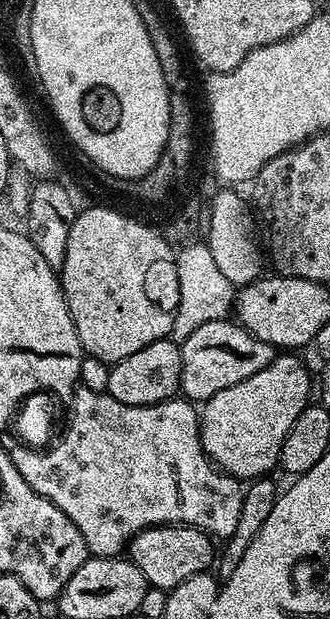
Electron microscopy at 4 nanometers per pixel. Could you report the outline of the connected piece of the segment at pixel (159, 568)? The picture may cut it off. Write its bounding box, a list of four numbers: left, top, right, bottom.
[129,526,212,591]

